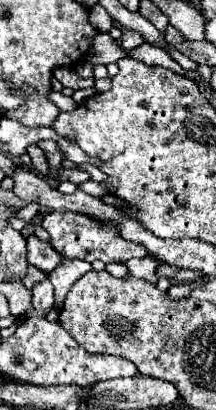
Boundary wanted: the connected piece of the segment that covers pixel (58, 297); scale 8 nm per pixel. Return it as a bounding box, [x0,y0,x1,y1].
[49,259,91,307]

